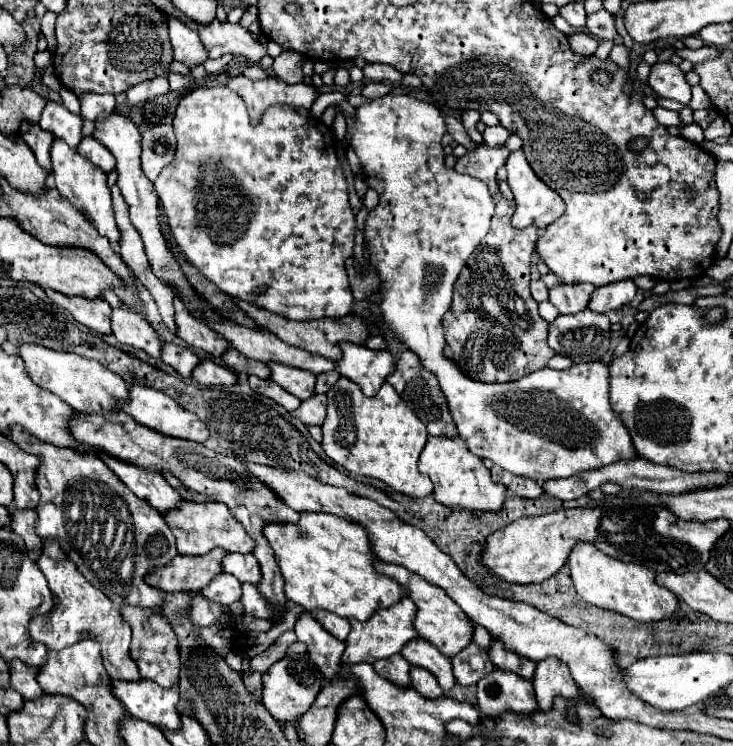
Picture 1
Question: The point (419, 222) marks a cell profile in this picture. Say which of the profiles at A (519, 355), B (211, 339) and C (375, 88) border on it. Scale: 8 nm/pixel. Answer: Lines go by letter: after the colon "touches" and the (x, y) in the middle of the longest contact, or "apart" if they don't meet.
A: touches (452, 293)
B: apart
C: touches (377, 97)

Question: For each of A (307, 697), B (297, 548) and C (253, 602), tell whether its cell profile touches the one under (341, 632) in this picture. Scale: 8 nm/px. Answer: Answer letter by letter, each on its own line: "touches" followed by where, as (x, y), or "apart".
A: apart
B: touches (331, 612)
C: apart

